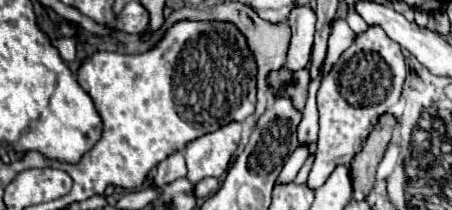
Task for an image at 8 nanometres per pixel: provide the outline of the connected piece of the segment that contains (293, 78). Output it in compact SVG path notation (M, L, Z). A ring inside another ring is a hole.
M281 68L281 70L269 74L269 86L275 88L275 96L281 96L281 92L285 92L285 96L289 96L293 100L297 110L305 108L309 82L311 82L309 68L303 68L299 72L289 72L289 70Z

